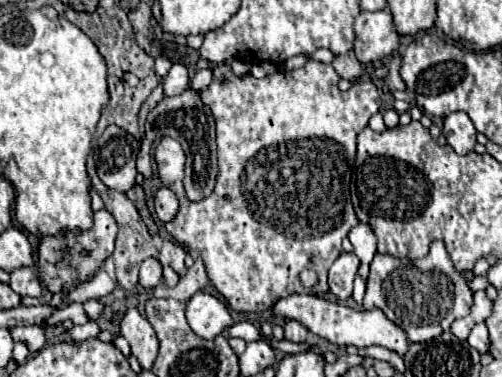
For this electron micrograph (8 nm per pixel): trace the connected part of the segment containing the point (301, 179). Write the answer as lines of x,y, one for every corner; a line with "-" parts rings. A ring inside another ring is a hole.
307,62
305,66
297,68
297,70
289,70
289,72
277,72
273,76
267,76
263,80
257,80
253,76
247,76
247,78
237,78
229,66
221,64
221,66
215,66
213,68
213,82
207,90
203,90
199,96
201,100
213,110
213,116
215,116
215,124
217,124
217,160
219,160
219,174
217,174
217,182
215,182
215,188
211,192
211,196
207,196
205,200
199,200
199,202
191,202
187,200
185,196
185,188
183,188
183,178
185,178
185,156
183,156
183,148
177,140
165,136
161,138
161,142
157,144
155,148
155,162
157,162
157,176
159,180
169,186
177,196
179,196
179,212
177,212
177,218
173,218
165,228
167,232
173,236
173,240
177,240
181,246
185,246
187,250
195,250
199,252
199,256
203,258
205,262
205,270
207,270
207,276
211,280
211,284
215,286
215,290
227,300
227,304
235,310
235,312
263,312
267,308
271,308
277,300
293,294
293,292
305,292
305,294
325,294
329,290
329,284
327,284
327,272
331,268
331,264
339,258
339,254
343,252
341,248
341,240
349,234
349,230
359,222
355,212
353,212
353,206
351,206
351,200
349,200
349,192
347,192
347,184
349,178
351,178
351,170
353,170
353,162
355,162
355,138
357,134
367,126
369,118
379,112
379,92
375,88
373,82
355,82
347,92
341,92
337,88
337,72
333,70
331,64
321,64
321,62
-
303,270
315,270
317,272
317,284
313,288
303,288
301,280
299,280
299,274

